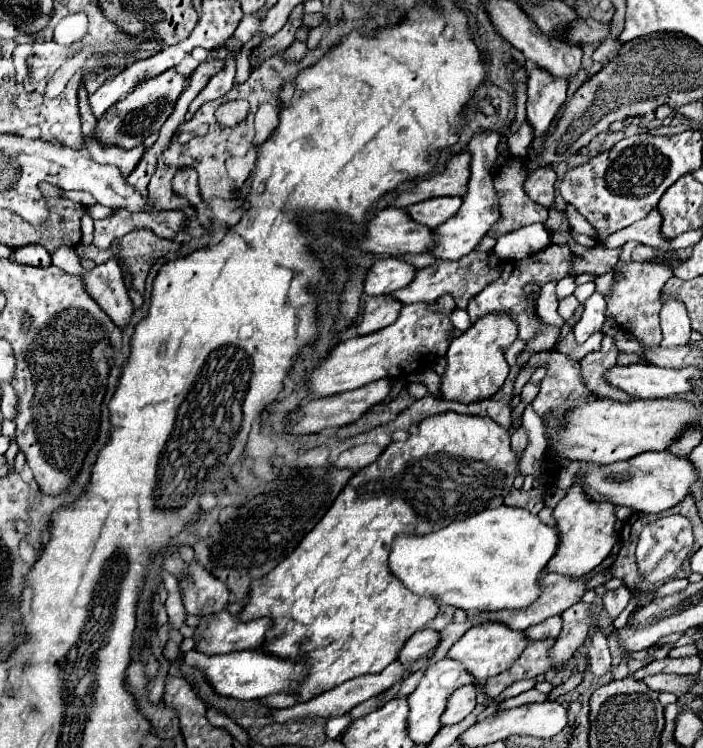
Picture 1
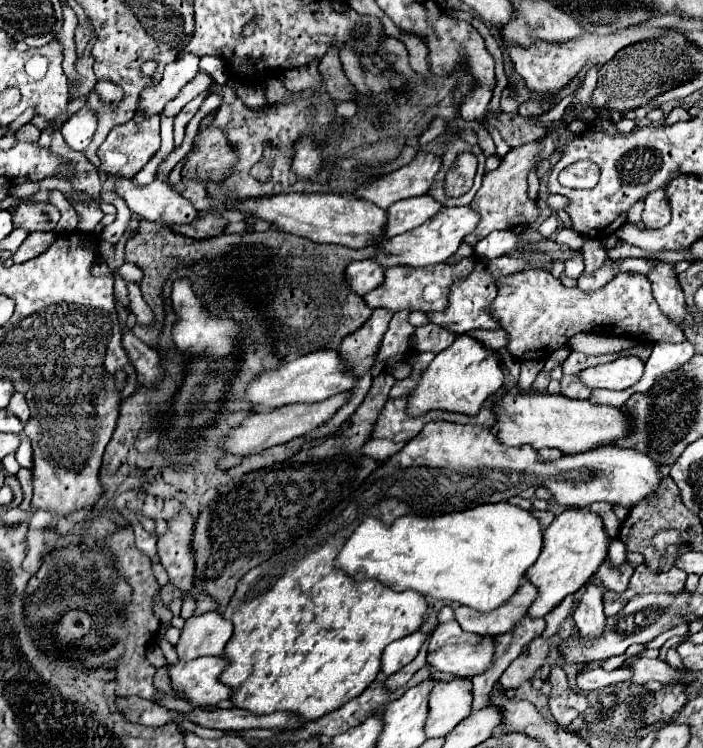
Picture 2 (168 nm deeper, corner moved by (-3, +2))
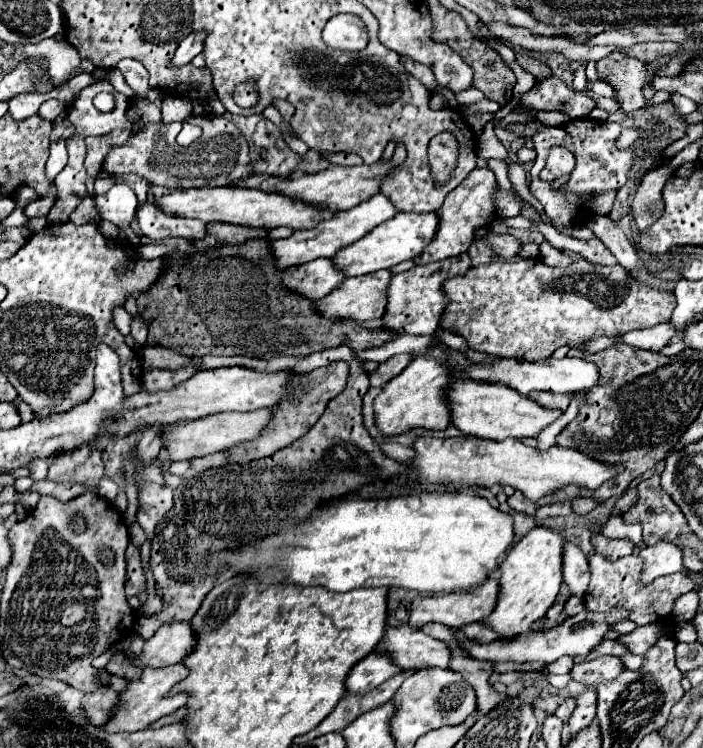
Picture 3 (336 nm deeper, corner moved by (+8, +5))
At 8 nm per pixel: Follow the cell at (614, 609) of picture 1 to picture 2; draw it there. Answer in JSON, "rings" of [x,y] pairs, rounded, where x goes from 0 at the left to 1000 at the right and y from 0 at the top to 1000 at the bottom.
{"rings":[[[861,746],[849,762],[849,770],[852,773],[852,781],[858,781],[863,789],[881,789],[886,791],[895,781],[895,773],[900,767],[900,757],[898,751],[886,751],[883,757],[872,757],[866,751],[866,746]]]}

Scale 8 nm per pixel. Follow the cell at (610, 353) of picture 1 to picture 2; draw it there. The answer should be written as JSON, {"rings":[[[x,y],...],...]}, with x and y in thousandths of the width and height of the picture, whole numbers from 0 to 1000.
{"rings":[[[801,503],[795,508],[795,516],[798,516],[798,529],[818,532],[818,535],[832,535],[841,527],[841,521],[835,516],[829,516],[821,503]]]}

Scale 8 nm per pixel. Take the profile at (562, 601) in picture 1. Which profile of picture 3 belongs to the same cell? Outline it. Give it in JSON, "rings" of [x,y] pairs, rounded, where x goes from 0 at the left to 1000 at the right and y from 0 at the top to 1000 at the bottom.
{"rings":[[[697,771],[688,779],[688,785],[677,787],[677,790],[669,790],[669,793],[660,793],[660,795],[654,795],[654,793],[634,793],[634,795],[595,798],[595,801],[586,803],[580,836],[589,844],[597,844],[600,836],[606,836],[609,830],[626,830],[626,833],[632,833],[640,841],[654,841],[660,836],[669,836],[669,833],[677,833],[677,830],[686,830],[688,825],[694,825],[703,817],[706,806],[708,806],[708,793],[711,793],[711,779]]]}

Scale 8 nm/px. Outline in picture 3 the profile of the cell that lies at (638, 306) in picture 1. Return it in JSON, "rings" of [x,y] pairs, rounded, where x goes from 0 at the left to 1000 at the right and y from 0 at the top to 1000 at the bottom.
{"rings":[[[737,346],[728,352],[703,349],[697,354],[671,357],[663,368],[640,373],[632,378],[632,389],[640,394],[637,416],[632,418],[632,432],[626,432],[637,443],[651,443],[651,448],[663,451],[669,467],[703,472],[711,477],[731,477],[745,483],[768,483],[782,477],[794,464],[825,461],[831,453],[842,448],[885,448],[899,440],[919,440],[953,426],[962,397],[959,392],[925,386],[919,378],[905,376],[888,357],[848,357],[831,346],[822,346],[808,360],[780,357],[771,349]]]}

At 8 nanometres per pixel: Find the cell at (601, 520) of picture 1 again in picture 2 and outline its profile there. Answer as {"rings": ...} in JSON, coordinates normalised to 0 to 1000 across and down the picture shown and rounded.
{"rings":[[[809,679],[798,684],[781,706],[772,711],[772,735],[755,762],[750,762],[750,775],[761,778],[761,786],[767,786],[767,799],[761,799],[761,810],[750,816],[750,824],[755,826],[772,826],[778,818],[784,818],[798,802],[824,786],[829,786],[841,767],[849,765],[852,754],[863,743],[869,722],[858,711],[855,693],[835,679],[818,682]]]}

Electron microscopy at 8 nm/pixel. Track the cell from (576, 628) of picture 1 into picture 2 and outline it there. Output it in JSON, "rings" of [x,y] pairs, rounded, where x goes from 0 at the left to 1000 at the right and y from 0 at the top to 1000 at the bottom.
{"rings":[[[798,882],[784,896],[781,912],[784,912],[781,949],[784,949],[792,971],[798,976],[807,976],[807,971],[815,965],[815,960],[821,960],[824,955],[829,955],[829,949],[835,947],[835,933],[809,920],[807,904],[804,904],[801,890],[798,890]]]}

